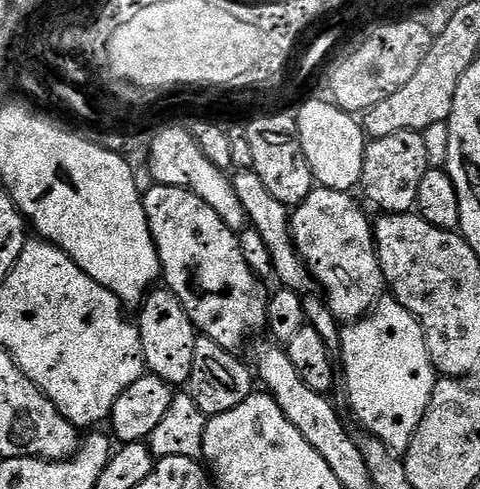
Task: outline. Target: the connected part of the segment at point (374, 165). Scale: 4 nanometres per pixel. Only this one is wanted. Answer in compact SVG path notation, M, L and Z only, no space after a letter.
M402 131L389 137L370 140L364 153L364 172L361 173L362 198L372 203L383 213L402 215L410 212L417 201L417 188L421 177L429 170L425 141L417 131Z

